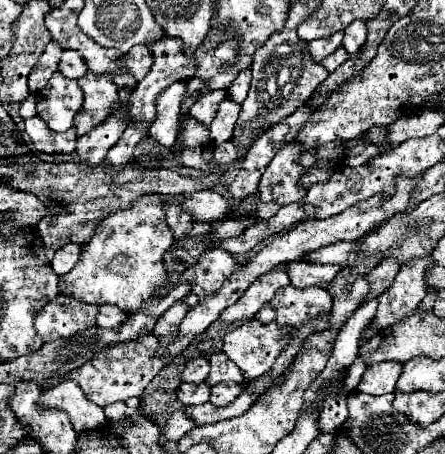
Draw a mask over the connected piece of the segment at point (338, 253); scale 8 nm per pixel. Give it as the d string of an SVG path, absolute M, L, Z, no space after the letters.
M339 241L335 245L329 245L325 249L319 249L319 251L309 251L303 255L305 261L311 261L311 263L329 263L329 265L345 265L345 257L349 253L349 249L353 249L353 243L345 243L345 241Z

